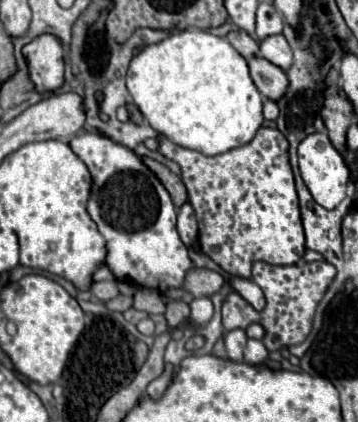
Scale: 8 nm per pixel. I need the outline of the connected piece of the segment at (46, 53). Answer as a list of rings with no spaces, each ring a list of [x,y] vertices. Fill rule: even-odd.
[[[37,35],[31,43],[21,49],[29,79],[35,85],[37,93],[57,91],[65,83],[65,61],[63,45],[55,35]]]

